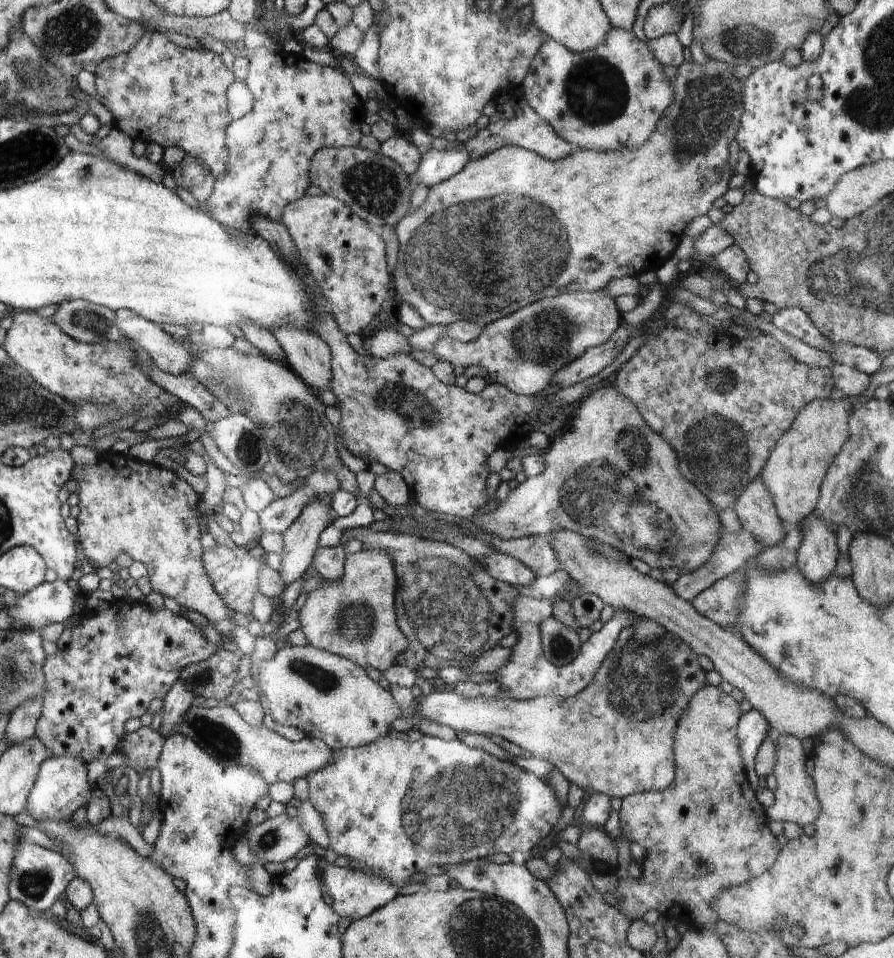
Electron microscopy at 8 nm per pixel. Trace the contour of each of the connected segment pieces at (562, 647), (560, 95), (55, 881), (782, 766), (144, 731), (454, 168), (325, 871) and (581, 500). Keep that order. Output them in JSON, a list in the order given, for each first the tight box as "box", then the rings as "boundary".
[{"box":[540,617,582,666],"boundary":[[[548,617],[540,626],[544,658],[554,666],[564,666],[574,660],[582,648],[579,632],[568,628],[554,617]]]},{"box":[519,27,674,150],"boundary":[[[614,27],[608,32],[608,38],[604,38],[596,48],[579,53],[548,37],[530,63],[519,88],[532,110],[574,150],[632,150],[642,146],[674,98],[672,79],[664,74],[662,63],[656,60],[648,43],[636,38],[632,31]]]},{"box":[10,838,77,914],"boundary":[[[23,838],[20,840],[19,853],[16,854],[15,866],[11,873],[10,897],[24,903],[31,911],[36,910],[40,914],[46,914],[48,908],[60,899],[60,894],[71,884],[77,876],[77,872],[70,859],[57,851],[47,850]]]},{"box":[767,734,820,827],"boundary":[[[788,734],[776,735],[776,766],[773,774],[776,778],[777,786],[774,791],[774,804],[767,809],[769,820],[778,822],[794,822],[801,827],[813,824],[820,814],[820,801],[816,796],[816,789],[812,775],[806,772],[806,761],[808,755],[802,748],[802,743],[794,736]]]},{"box":[120,726,164,773],"boundary":[[[150,726],[128,733],[124,746],[120,746],[126,756],[126,764],[137,773],[156,767],[163,749],[163,739],[164,736]]]},{"box":[409,147,469,188],"boundary":[[[465,147],[441,151],[432,148],[422,154],[418,170],[409,175],[410,182],[414,184],[414,187],[420,186],[420,184],[427,188],[436,186],[439,182],[444,182],[458,174],[469,159]]]},{"box":[320,860,399,922],"boundary":[[[321,860],[320,874],[332,896],[331,907],[340,915],[340,918],[347,918],[350,922],[362,920],[370,916],[372,912],[386,906],[399,895],[399,889],[390,884],[386,878],[372,874],[372,872],[360,872],[350,867],[341,867]]]},{"box":[472,379,724,572],"boundary":[[[608,379],[601,385],[599,385],[594,391],[590,392],[590,395],[586,396],[580,405],[575,407],[575,411],[567,428],[558,435],[553,437],[551,445],[546,453],[544,453],[545,467],[544,472],[534,477],[527,477],[522,483],[514,483],[508,497],[504,502],[492,502],[491,511],[484,516],[473,517],[472,519],[484,532],[488,534],[494,534],[494,536],[500,536],[500,538],[522,538],[524,536],[548,536],[560,528],[564,530],[572,530],[584,538],[594,539],[596,542],[602,544],[609,544],[612,548],[619,550],[629,560],[642,560],[646,562],[650,568],[658,568],[658,570],[666,571],[669,567],[676,567],[681,572],[694,571],[696,568],[700,568],[712,556],[712,552],[716,548],[716,544],[720,541],[720,536],[724,531],[722,523],[718,518],[718,510],[713,504],[693,485],[687,478],[684,478],[682,472],[680,472],[682,463],[682,457],[674,452],[674,448],[660,436],[656,434],[646,424],[644,418],[640,416],[640,412],[634,402],[620,394],[616,389],[613,379]]]}]

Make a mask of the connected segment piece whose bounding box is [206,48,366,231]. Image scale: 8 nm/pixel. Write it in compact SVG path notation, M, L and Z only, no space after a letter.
M266 48L252 50L248 74L244 84L252 91L254 102L246 116L232 119L225 130L228 150L228 170L213 182L212 194L206 200L207 214L232 230L249 230L254 214L281 222L284 207L305 195L311 186L310 162L312 156L324 147L358 147L362 138L365 102L340 68L323 66L307 60L301 53L270 54Z

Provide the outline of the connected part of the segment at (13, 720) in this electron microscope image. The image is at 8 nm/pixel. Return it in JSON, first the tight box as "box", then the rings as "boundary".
{"box":[3,696,44,746],"boundary":[[[36,696],[36,698],[32,698],[16,709],[14,714],[10,715],[3,736],[10,746],[20,745],[28,738],[35,736],[35,728],[43,712],[44,704],[42,700],[44,700],[43,696]]]}

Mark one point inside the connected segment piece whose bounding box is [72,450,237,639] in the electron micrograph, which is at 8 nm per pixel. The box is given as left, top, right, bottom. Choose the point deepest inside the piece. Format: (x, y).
(127, 506)

